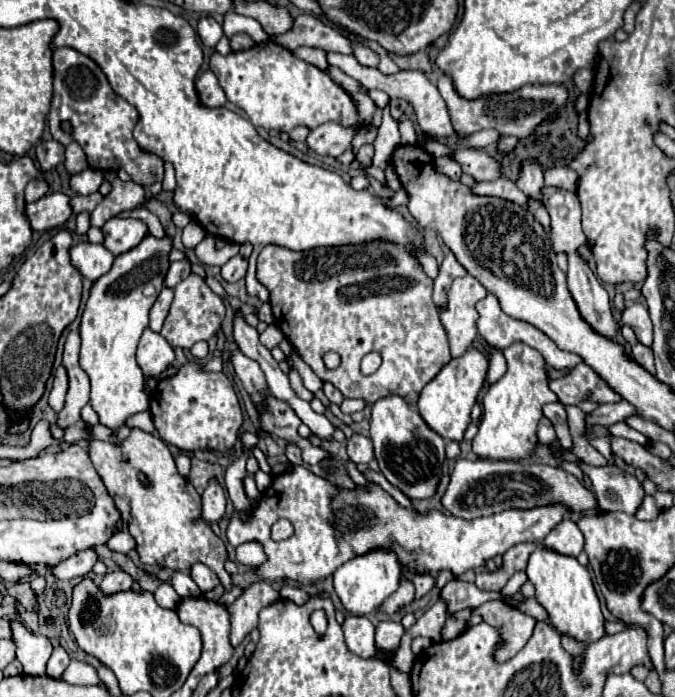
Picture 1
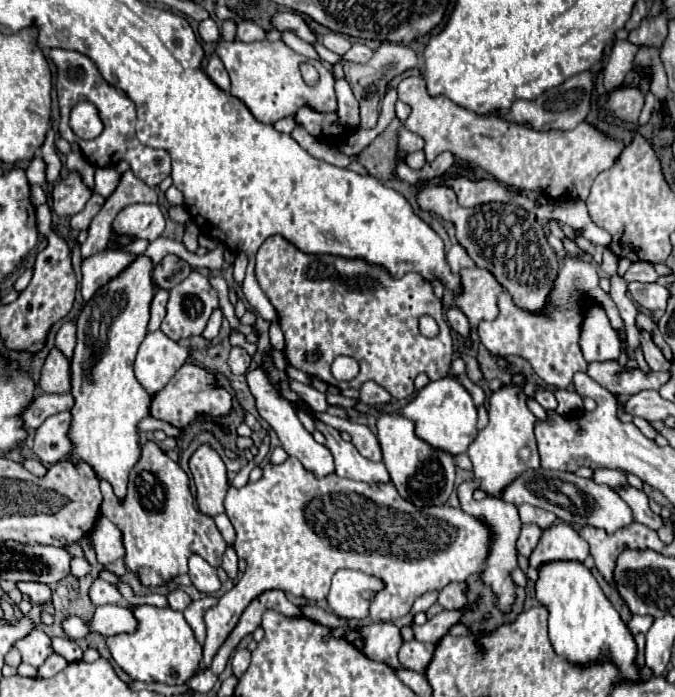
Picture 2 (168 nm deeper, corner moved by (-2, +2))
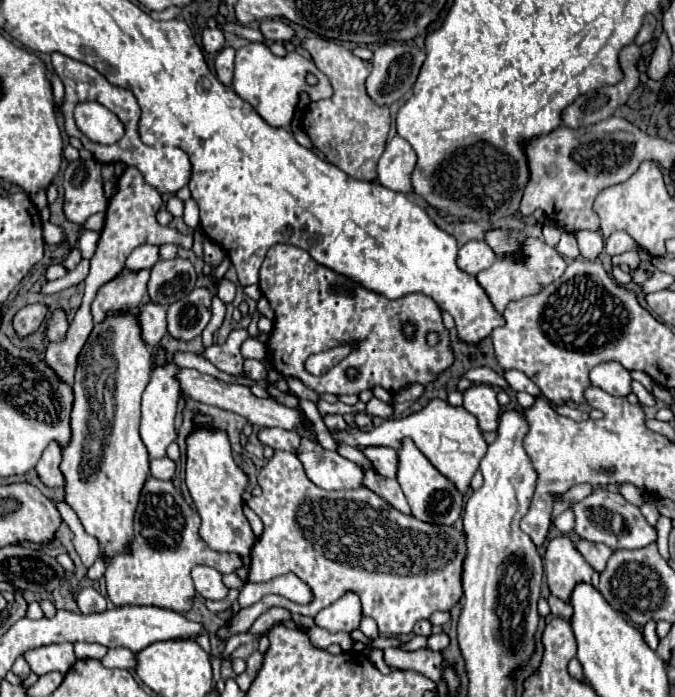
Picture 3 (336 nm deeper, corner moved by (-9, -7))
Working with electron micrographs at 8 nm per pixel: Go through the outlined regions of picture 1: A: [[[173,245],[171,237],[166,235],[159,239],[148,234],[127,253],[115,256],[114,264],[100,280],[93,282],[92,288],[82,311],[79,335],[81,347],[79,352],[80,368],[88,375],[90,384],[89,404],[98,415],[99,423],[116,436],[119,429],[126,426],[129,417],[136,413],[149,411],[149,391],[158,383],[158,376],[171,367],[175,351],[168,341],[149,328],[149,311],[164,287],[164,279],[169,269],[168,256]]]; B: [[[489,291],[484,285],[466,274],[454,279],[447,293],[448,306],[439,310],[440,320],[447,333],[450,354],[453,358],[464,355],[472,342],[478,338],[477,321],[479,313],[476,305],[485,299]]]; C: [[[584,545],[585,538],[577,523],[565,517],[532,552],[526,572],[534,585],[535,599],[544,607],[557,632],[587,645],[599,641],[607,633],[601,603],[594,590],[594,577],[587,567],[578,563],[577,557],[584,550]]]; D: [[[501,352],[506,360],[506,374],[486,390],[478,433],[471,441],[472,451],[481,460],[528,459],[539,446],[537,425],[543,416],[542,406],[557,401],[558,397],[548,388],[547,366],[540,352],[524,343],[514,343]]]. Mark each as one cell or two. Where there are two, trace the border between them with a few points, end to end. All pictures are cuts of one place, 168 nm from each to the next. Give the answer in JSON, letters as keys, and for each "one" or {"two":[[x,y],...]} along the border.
{"A":{"two":[[148,328],[141,333],[135,351],[135,361],[144,379],[144,386],[148,391]]},"B":"one","C":{"two":[[541,543],[545,548],[576,558]]},"D":"one"}

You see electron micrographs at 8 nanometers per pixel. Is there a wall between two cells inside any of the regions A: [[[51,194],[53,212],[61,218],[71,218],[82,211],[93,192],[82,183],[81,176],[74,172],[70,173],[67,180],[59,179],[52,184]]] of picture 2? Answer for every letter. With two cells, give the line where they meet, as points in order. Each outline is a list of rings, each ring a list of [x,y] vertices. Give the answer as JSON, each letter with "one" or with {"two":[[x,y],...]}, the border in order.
{"A":"one"}

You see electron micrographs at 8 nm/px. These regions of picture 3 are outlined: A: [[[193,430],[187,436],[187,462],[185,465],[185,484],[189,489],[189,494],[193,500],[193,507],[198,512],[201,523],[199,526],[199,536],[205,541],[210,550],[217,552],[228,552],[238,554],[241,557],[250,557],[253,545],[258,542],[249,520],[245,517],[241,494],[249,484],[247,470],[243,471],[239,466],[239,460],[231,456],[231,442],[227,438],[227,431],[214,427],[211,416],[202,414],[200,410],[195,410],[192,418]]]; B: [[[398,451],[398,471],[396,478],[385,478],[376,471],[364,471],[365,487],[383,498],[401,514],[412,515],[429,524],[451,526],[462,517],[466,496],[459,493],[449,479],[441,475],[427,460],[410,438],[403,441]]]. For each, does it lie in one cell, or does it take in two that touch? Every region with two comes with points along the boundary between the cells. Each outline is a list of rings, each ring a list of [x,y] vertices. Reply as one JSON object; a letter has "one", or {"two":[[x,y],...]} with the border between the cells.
{"A":"one","B":{"two":[[396,478],[409,506],[409,511],[412,514]]}}

